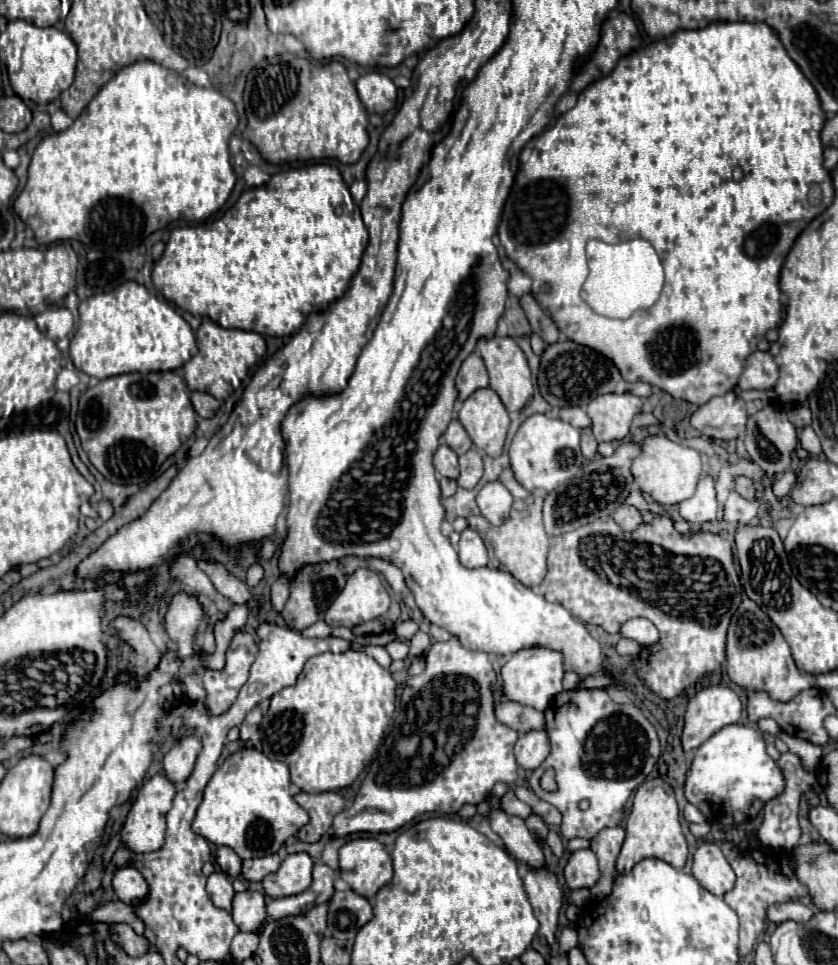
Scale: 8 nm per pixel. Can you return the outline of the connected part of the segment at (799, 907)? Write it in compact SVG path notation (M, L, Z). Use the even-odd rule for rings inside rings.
M787 901L787 903L775 903L767 909L767 919L773 923L783 923L783 921L799 921L807 923L813 917L813 911L801 903L801 901Z

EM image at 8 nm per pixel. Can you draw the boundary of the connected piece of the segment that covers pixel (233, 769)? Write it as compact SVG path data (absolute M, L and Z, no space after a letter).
M241 749L229 755L209 779L193 831L215 845L231 847L241 859L273 855L309 821L307 811L293 799L289 787L285 763L271 761L257 749Z

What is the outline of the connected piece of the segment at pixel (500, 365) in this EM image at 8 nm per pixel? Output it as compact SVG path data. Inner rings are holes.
M493 337L489 341L481 339L477 343L477 349L487 365L487 371L489 371L489 379L491 379L491 389L501 397L503 405L507 407L509 413L517 413L521 411L531 395L533 395L533 383L531 383L531 369L529 369L529 363L527 363L527 357L525 353L521 351L521 347L511 339L511 337Z

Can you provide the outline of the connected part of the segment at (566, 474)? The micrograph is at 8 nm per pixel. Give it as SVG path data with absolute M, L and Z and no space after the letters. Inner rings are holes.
M545 413L527 417L509 447L509 459L515 479L529 491L549 493L551 489L559 487L581 469L583 453L579 447L579 437L581 431L559 417L549 417Z

